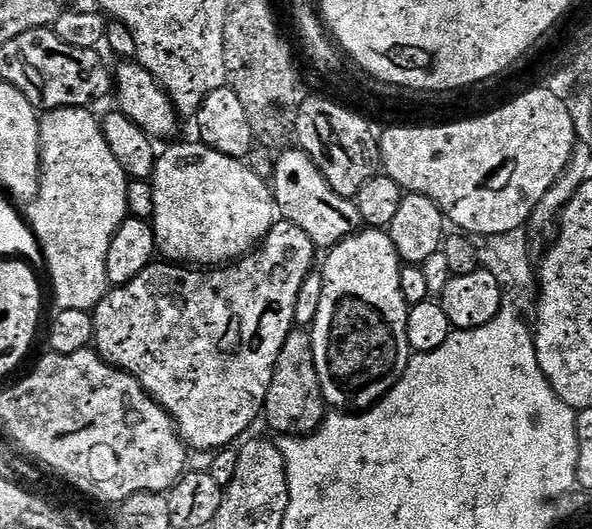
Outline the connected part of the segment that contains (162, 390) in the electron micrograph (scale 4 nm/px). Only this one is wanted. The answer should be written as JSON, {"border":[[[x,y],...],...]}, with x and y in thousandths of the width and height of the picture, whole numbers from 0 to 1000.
{"border":[[[470,416],[434,471],[400,490],[399,499],[387,507],[323,507],[314,499],[289,499],[280,491],[262,493],[215,541],[188,546],[159,580],[157,652],[164,667],[171,669],[188,692],[198,692],[199,698],[221,707],[233,720],[235,732],[242,739],[247,735],[260,750],[258,758],[294,792],[294,802],[301,807],[301,817],[316,845],[328,849],[329,843],[334,851],[355,851],[353,854],[372,853],[395,839],[395,834],[400,837],[410,826],[407,820],[434,794],[436,781],[446,775],[454,730],[461,722],[463,699],[468,696],[468,677],[488,631],[500,622],[497,601],[502,603],[507,594],[502,586],[502,563],[507,560],[515,526],[532,509],[530,478],[534,467],[520,439],[514,439],[514,431],[500,431],[500,423]]]}

